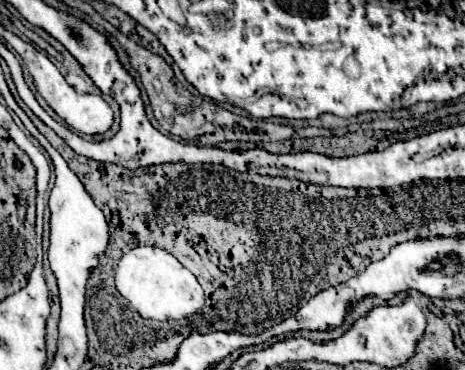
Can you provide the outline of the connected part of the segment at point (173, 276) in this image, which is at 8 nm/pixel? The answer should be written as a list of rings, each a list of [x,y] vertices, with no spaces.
[[[154,246],[136,248],[122,256],[120,268],[116,268],[116,288],[144,318],[182,320],[200,312],[204,306],[204,292],[194,274],[174,256]]]

